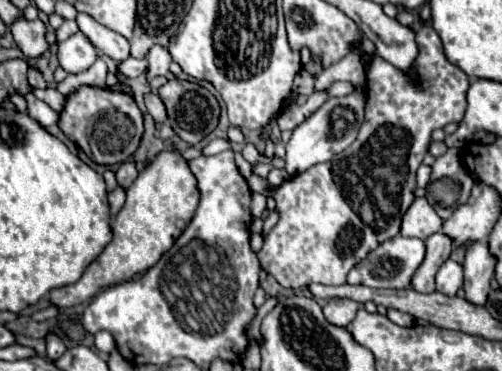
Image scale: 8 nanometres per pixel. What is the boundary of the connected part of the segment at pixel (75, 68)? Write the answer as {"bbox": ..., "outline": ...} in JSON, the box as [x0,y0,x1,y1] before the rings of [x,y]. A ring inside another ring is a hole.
{"bbox":[58,31,96,73],"outline":[[[82,31],[58,43],[58,65],[66,73],[82,73],[94,61],[96,61],[96,47],[90,43],[90,39]]]}

